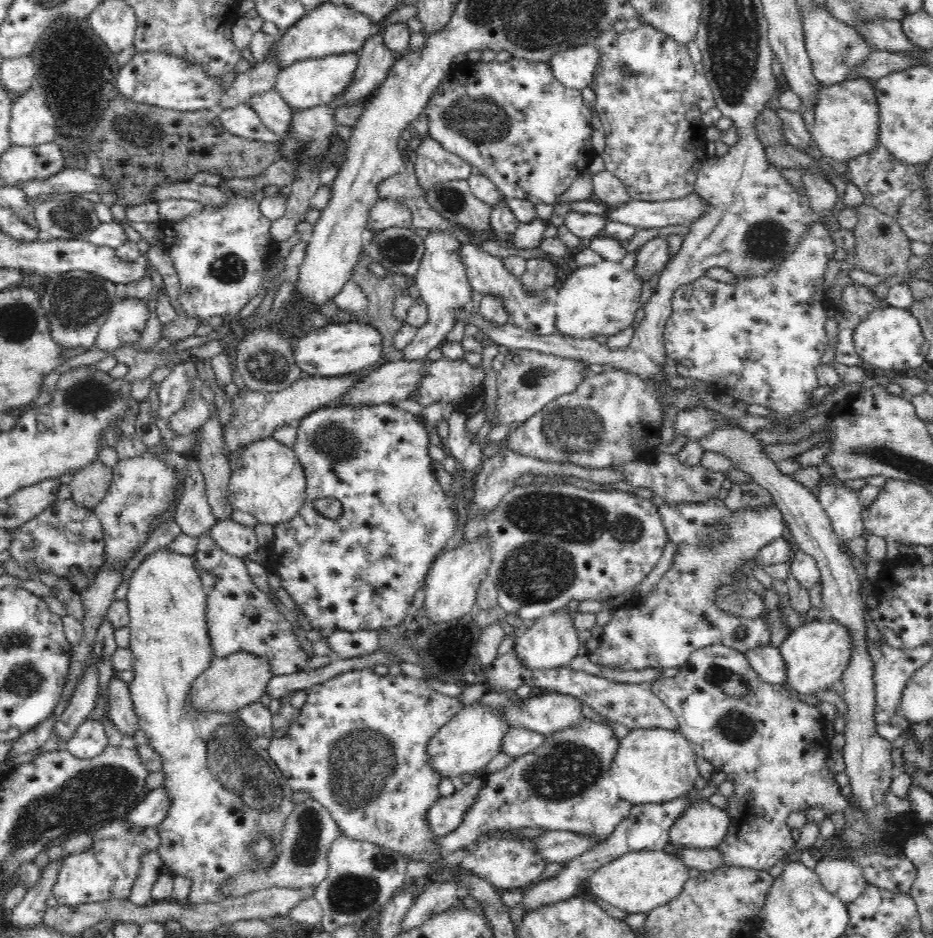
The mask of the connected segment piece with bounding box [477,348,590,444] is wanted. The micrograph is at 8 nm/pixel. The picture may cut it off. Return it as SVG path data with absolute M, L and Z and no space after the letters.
M527 348L509 350L503 369L496 372L498 396L495 415L479 429L478 441L487 444L486 438L494 426L506 424L506 426L514 427L522 424L559 396L574 393L574 390L577 390L587 377L583 377L583 371L586 368L588 370L589 365L583 360L560 358L553 354L542 354L537 350Z

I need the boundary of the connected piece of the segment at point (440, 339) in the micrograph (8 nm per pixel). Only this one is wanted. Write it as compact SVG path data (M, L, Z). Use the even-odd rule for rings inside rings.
M432 232L425 238L425 252L417 274L415 284L420 298L427 304L429 319L419 327L413 341L401 351L402 359L416 360L426 358L430 350L444 343L446 335L456 323L456 314L472 300L473 288L466 274L466 267L460 255L463 246L451 232Z

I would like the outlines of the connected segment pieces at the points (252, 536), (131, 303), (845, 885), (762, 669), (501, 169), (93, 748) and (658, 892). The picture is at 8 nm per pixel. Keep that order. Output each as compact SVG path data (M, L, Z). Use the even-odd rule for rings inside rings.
M230 519L219 520L208 532L226 553L242 557L259 549L255 527L244 526Z
M118 298L98 331L95 347L100 350L116 350L138 342L150 316L147 299Z
M824 858L818 861L815 871L826 890L846 905L859 897L868 885L860 866L850 860Z
M758 646L745 654L750 666L759 674L760 680L773 685L785 684L786 663L779 648Z
M512 57L508 62L499 63L494 60L492 62L479 61L473 63L460 58L458 64L458 66L451 68L446 80L442 81L440 86L434 90L432 99L426 106L424 113L428 115L429 119L429 135L450 153L456 154L465 162L468 162L473 171L490 178L504 198L526 199L532 201L535 205L540 203L556 204L556 197L568 191L575 178L583 171L585 172L585 168L597 156L591 142L593 134L592 114L583 100L581 89L571 89L564 86L556 79L550 65L546 62L530 62L526 59Z
M86 720L65 747L76 758L91 759L108 746L108 738L102 720Z
M641 850L626 853L602 866L591 874L588 886L590 892L612 906L629 914L647 914L676 898L688 879L688 867L681 859L663 850Z

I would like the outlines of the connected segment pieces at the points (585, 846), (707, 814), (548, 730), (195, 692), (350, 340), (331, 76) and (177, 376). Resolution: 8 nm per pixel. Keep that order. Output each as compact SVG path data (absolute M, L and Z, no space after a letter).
M551 830L533 838L538 853L549 863L567 863L596 846L590 835L566 830Z
M708 799L696 800L676 818L668 832L668 842L686 848L716 849L730 826L726 809L712 805Z
M488 689L487 692L477 700L477 703L495 708L510 727L521 727L542 735L552 734L558 732L558 730L564 730L564 728L572 728L572 726L584 722L584 717L581 714L581 700L575 696L556 693L555 691L527 698L520 707L520 705L516 705L508 695Z
M241 651L230 654L227 658L214 657L212 664L192 682L187 694L187 706L193 706L198 712L237 712L240 708L259 701L272 677L270 663L254 654Z
M364 320L324 324L305 332L294 341L296 364L312 376L335 377L376 367L381 359L383 336Z
M359 53L330 54L322 58L306 58L295 61L292 66L286 66L278 73L274 85L278 94L288 104L292 111L302 111L322 104L330 104L340 98L354 78L358 64Z
M180 363L159 384L157 394L159 395L160 404L157 411L160 419L157 422L162 427L167 425L169 418L182 408L186 394L190 393L190 381L194 378L195 373L195 363Z

